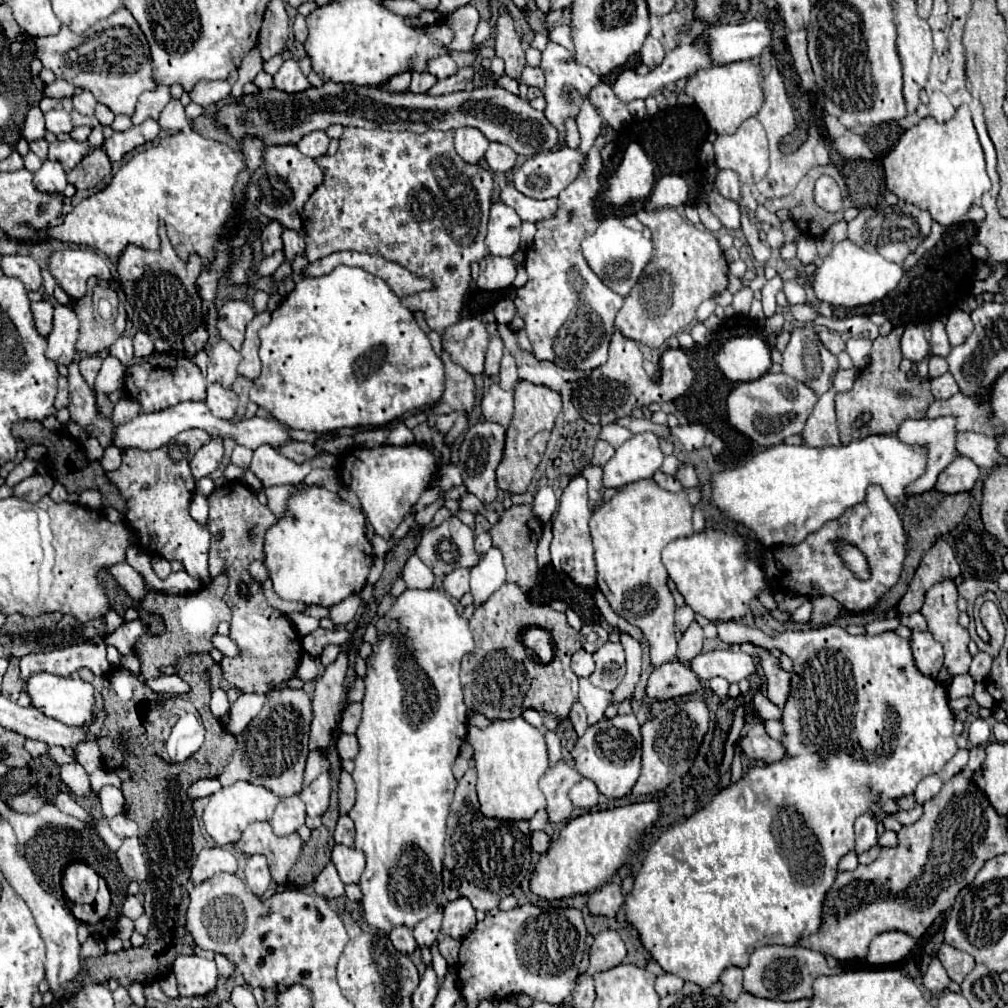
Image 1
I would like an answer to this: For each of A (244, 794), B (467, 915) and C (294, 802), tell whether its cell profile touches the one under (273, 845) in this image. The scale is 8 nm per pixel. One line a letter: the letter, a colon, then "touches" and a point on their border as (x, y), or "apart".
A: touches (248, 825)
B: apart
C: touches (276, 833)

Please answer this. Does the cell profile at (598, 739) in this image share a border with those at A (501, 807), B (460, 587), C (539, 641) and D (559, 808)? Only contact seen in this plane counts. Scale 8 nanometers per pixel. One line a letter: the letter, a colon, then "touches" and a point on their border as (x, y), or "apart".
A: apart
B: apart
C: apart
D: touches (576, 769)

